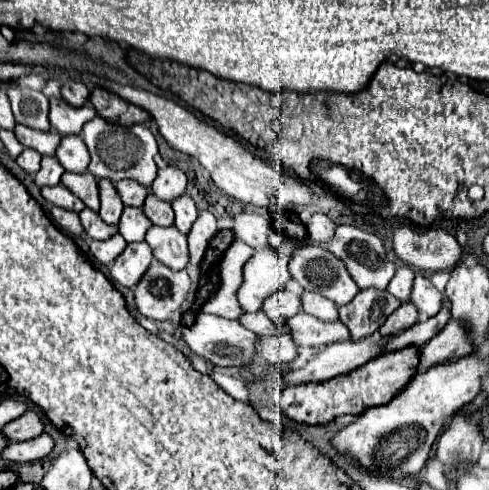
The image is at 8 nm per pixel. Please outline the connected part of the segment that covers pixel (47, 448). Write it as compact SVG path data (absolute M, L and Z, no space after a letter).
M43 432L41 436L27 440L27 442L11 442L5 448L3 458L11 462L35 462L35 460L49 456L49 452L53 450L53 444L55 444L53 438Z

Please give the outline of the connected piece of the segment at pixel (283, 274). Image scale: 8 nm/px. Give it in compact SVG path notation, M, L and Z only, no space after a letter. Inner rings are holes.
M281 244L279 250L267 248L249 258L243 266L243 284L237 292L239 304L245 312L261 310L265 298L273 292L285 290L285 284L291 280L289 260L293 250L291 244Z

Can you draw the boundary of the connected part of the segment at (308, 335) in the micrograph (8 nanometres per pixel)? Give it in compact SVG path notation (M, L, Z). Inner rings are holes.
M299 312L297 316L289 318L287 326L291 328L291 336L293 336L293 340L297 340L299 346L319 348L319 346L325 346L331 342L341 342L341 340L351 338L349 330L339 320L323 322L305 312Z

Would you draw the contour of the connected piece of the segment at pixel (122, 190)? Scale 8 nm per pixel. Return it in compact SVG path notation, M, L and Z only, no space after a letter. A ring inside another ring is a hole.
M121 180L121 182L115 184L115 188L117 188L117 192L119 192L119 196L121 196L125 206L137 206L137 208L143 206L145 198L151 192L149 188L137 184L135 180Z

